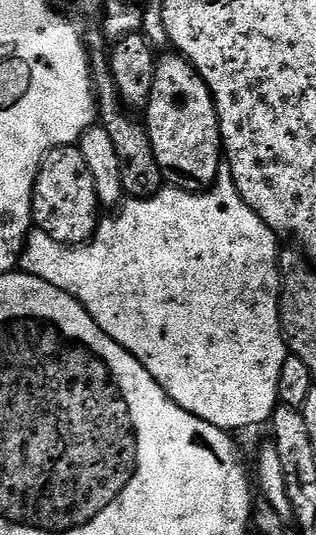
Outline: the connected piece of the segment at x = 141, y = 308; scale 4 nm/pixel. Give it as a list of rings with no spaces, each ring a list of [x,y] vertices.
[[[224,163],[220,166],[216,182],[203,193],[188,193],[185,189],[165,187],[152,197],[125,200],[105,221],[103,218],[97,224],[96,234],[83,245],[66,245],[63,241],[50,239],[46,231],[35,227],[29,229],[28,238],[24,240],[24,249],[20,252],[18,269],[21,273],[29,273],[58,287],[63,293],[70,294],[75,301],[80,302],[103,333],[110,335],[110,339],[114,339],[127,353],[134,355],[138,363],[142,363],[142,367],[146,367],[146,371],[150,371],[154,380],[164,388],[166,395],[174,399],[174,403],[178,403],[178,407],[190,411],[190,415],[214,427],[237,431],[236,429],[252,429],[263,421],[264,424],[271,422],[272,412],[278,407],[280,399],[278,375],[282,375],[282,363],[290,356],[284,330],[280,327],[281,250],[276,249],[276,241],[278,242],[277,234],[273,233],[270,226],[242,199],[234,183],[234,175],[228,164]]]

